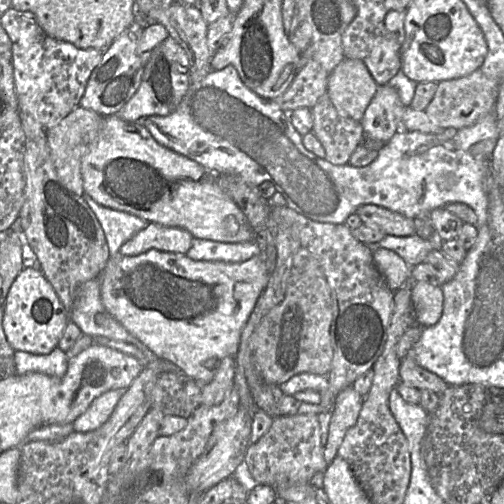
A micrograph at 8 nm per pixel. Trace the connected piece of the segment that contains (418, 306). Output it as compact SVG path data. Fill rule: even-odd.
M413 282L411 298L416 323L427 327L439 320L444 302L441 286L427 282Z

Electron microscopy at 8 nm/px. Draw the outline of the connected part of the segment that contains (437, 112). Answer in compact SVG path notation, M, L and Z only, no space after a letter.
M480 69L461 78L441 81L424 112L441 129L469 127L494 110L496 87L497 85L488 80Z

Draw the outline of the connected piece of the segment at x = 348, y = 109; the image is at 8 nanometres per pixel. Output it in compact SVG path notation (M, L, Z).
M344 58L329 76L327 94L339 112L361 121L377 87L362 60Z

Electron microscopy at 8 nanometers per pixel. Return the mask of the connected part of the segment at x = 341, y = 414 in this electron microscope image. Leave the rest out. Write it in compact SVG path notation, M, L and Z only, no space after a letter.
M351 385L342 390L334 398L328 441L323 451L327 464L330 464L337 456L337 451L347 431L356 423L364 397Z

